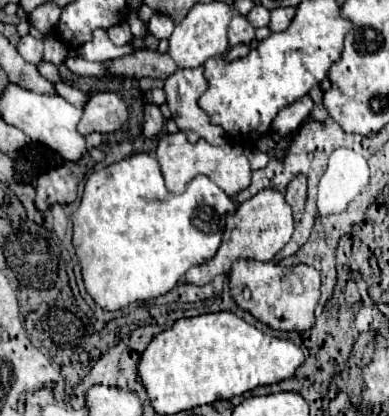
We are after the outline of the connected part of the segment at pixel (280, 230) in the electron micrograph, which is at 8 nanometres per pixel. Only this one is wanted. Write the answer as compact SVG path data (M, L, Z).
M261 189L251 199L239 203L235 213L227 215L225 233L215 257L203 265L195 265L187 271L185 281L193 285L205 285L215 275L227 275L237 259L273 259L293 235L293 215L285 201L285 195L277 189Z

